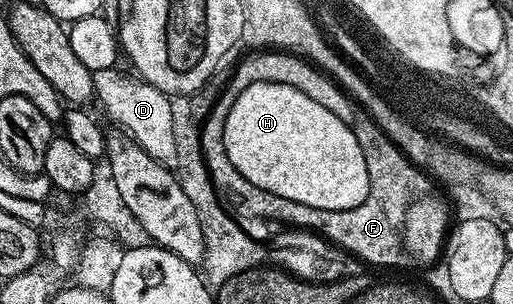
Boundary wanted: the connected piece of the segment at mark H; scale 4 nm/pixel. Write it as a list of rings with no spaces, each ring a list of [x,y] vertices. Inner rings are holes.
[[[251,84],[251,88],[235,100],[231,112],[227,112],[223,144],[227,148],[227,156],[231,156],[231,164],[235,164],[251,184],[267,192],[275,192],[275,196],[283,196],[289,202],[307,206],[310,211],[355,208],[363,204],[369,191],[363,149],[359,148],[359,140],[355,140],[352,127],[339,120],[335,112],[327,112],[323,104],[315,104],[311,96],[303,96],[303,92],[287,84]]]

